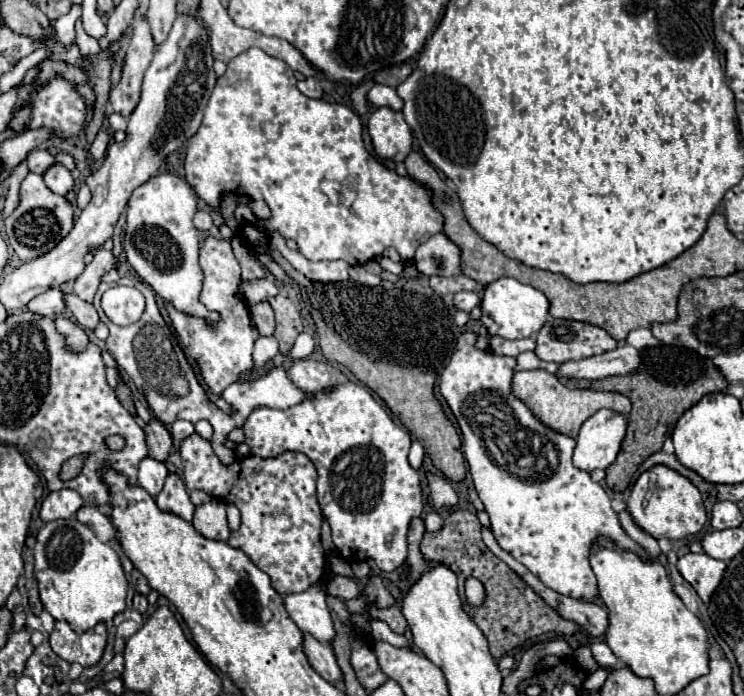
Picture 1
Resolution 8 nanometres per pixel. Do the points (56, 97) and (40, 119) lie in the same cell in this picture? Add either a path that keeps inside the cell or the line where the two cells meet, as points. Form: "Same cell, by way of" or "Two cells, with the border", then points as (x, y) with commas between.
Same cell, by way of (47, 110), (37, 115)

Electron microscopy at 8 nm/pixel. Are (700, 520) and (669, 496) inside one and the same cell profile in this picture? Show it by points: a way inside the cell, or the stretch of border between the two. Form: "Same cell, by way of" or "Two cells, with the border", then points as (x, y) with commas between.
Same cell, by way of (701, 519), (686, 510)

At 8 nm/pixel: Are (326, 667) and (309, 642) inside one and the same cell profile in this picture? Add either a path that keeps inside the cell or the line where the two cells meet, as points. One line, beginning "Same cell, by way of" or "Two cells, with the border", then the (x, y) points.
Same cell, by way of (317, 656)

